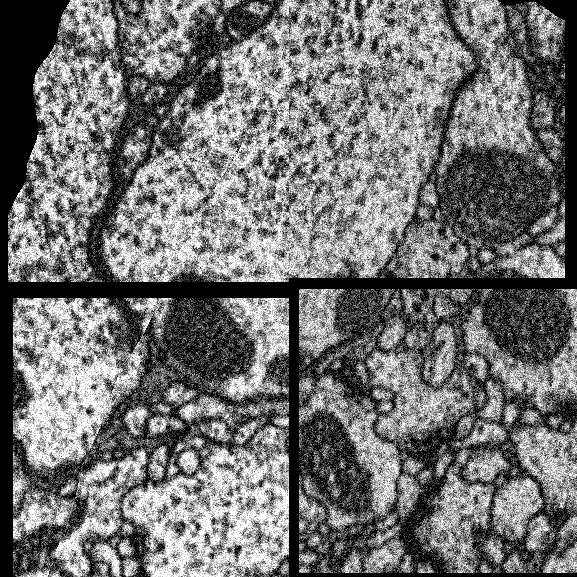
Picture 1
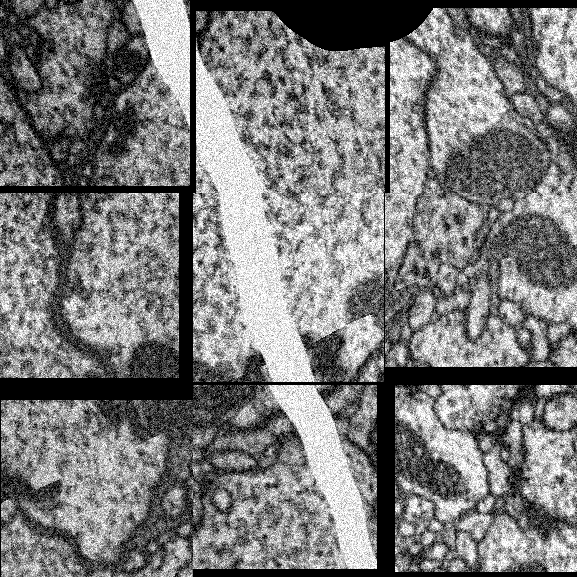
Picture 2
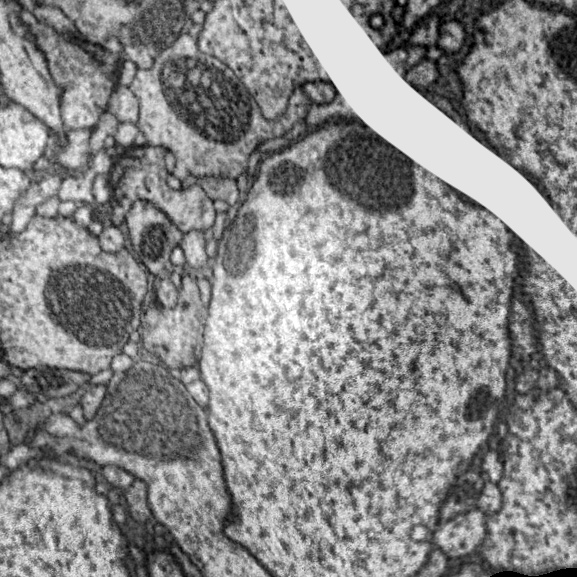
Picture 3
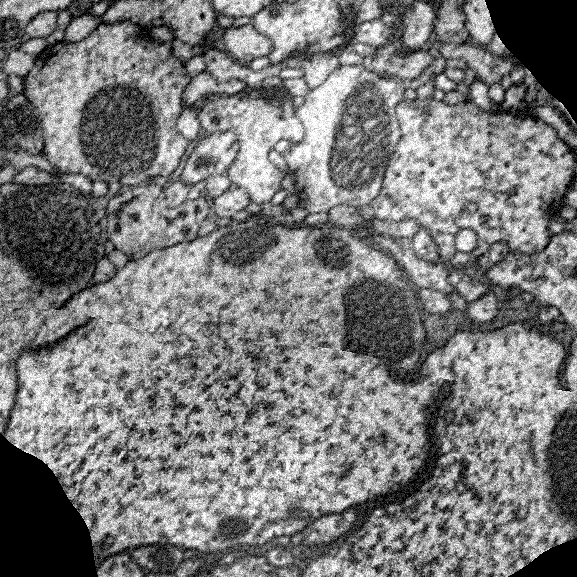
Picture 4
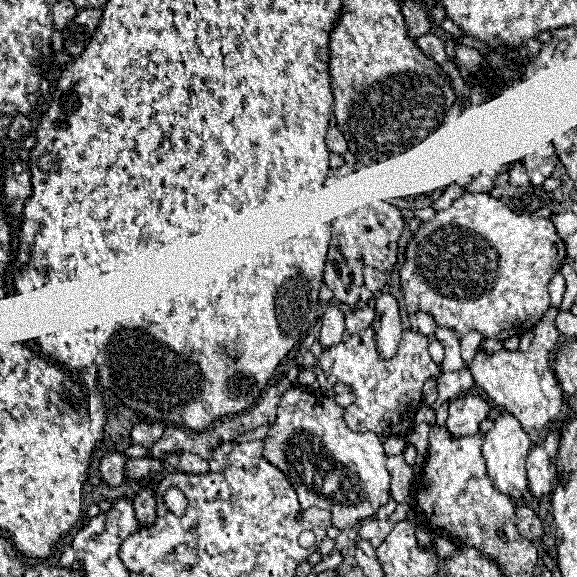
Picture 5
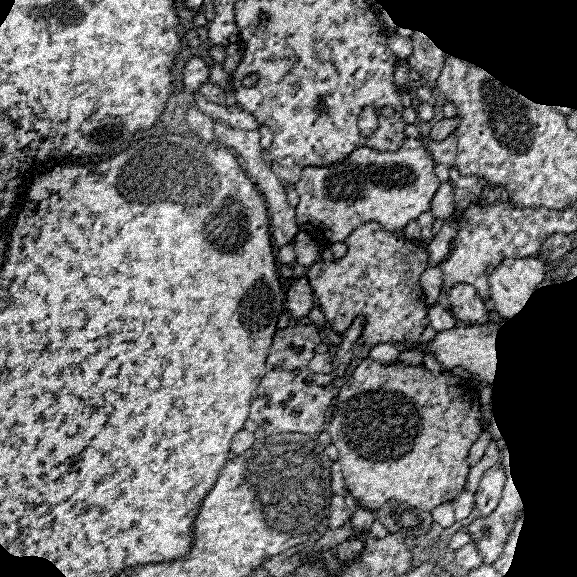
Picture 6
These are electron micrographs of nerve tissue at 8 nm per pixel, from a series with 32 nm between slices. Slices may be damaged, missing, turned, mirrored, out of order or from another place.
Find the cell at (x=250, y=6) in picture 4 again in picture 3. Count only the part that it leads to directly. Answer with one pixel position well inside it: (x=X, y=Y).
(x=19, y=138)

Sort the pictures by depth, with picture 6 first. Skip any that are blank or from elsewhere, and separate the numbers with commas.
6, 2, 5, 1, 4, 3

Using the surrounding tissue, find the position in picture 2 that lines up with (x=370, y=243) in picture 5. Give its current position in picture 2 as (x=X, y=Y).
(x=447, y=238)

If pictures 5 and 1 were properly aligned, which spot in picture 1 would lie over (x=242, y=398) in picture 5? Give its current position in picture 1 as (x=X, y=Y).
(x=284, y=384)

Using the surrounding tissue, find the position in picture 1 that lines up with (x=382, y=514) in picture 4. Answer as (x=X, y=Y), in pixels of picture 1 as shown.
(x=100, y=191)

